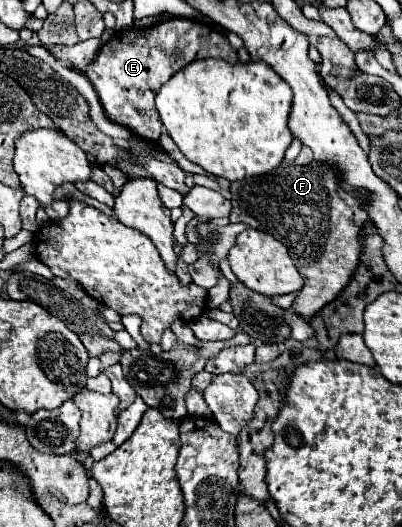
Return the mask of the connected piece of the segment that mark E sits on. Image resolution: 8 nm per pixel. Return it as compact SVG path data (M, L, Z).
M172 17L152 27L126 27L114 31L114 35L98 49L96 59L86 67L86 77L94 85L108 119L128 127L146 141L158 141L162 135L162 121L154 107L156 93L176 71L206 57L236 63L236 51L222 33L192 19Z

